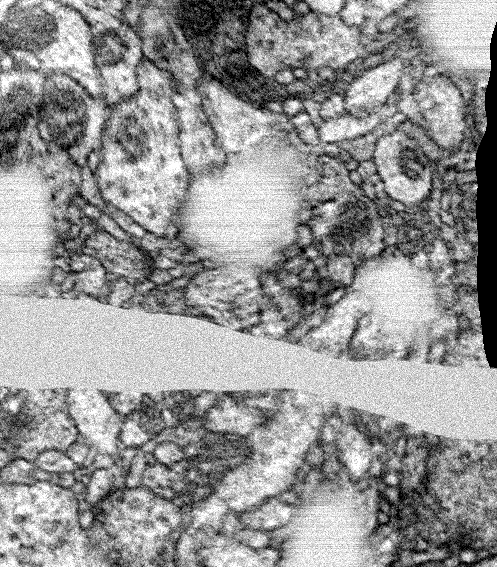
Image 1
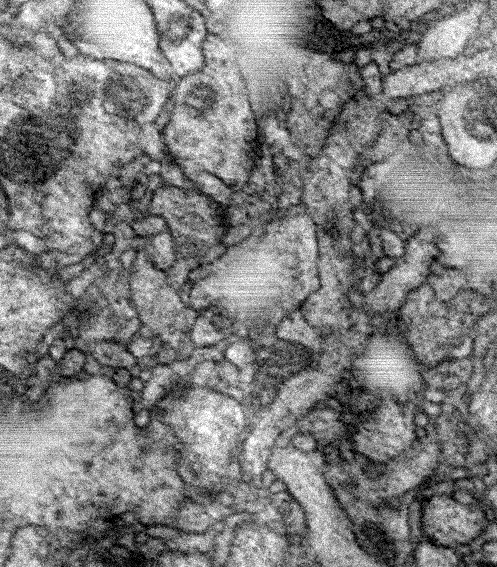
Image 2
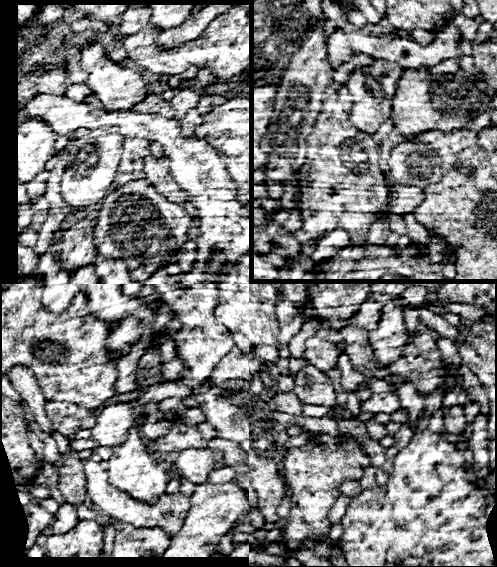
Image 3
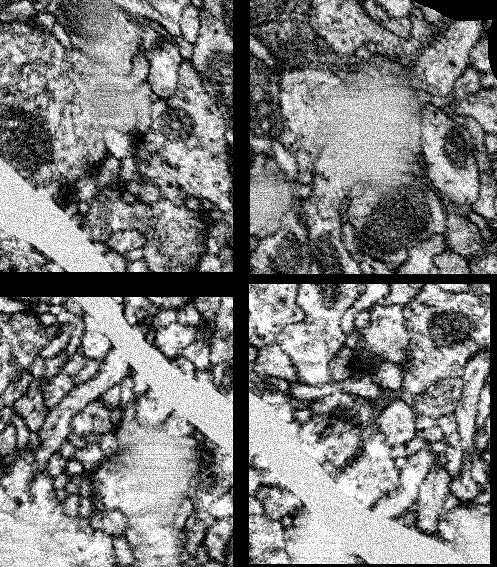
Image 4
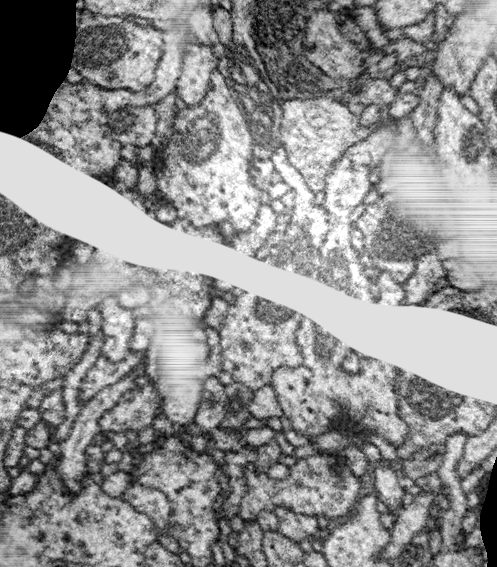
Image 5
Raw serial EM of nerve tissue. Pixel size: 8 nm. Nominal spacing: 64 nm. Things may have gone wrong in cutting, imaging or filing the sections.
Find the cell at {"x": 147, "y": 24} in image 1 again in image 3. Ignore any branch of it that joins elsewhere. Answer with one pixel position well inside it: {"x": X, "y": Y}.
{"x": 337, "y": 49}

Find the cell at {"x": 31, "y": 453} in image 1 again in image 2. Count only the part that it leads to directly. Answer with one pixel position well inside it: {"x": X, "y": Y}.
{"x": 111, "y": 316}

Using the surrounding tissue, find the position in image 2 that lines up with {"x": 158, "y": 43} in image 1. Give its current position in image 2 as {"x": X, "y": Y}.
{"x": 223, "y": 16}

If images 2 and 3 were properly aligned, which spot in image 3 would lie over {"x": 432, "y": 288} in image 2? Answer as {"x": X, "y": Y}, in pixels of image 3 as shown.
{"x": 87, "y": 332}

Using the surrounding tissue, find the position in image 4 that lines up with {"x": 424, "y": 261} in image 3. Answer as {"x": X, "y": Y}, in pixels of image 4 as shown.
{"x": 97, "y": 214}

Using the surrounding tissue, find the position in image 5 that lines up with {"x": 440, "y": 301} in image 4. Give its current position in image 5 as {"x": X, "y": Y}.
{"x": 453, "y": 302}

